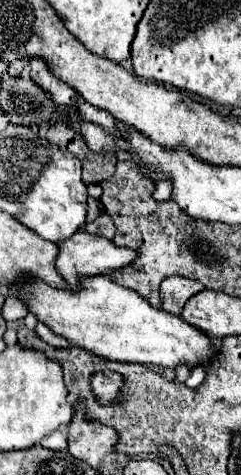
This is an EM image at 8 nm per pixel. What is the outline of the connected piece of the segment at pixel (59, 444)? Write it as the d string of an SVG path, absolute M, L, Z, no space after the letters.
M54 431L50 437L42 439L40 443L42 443L44 447L48 447L48 449L54 449L54 451L66 451L66 449L68 449L68 445L66 445L66 435L64 435L62 431Z

